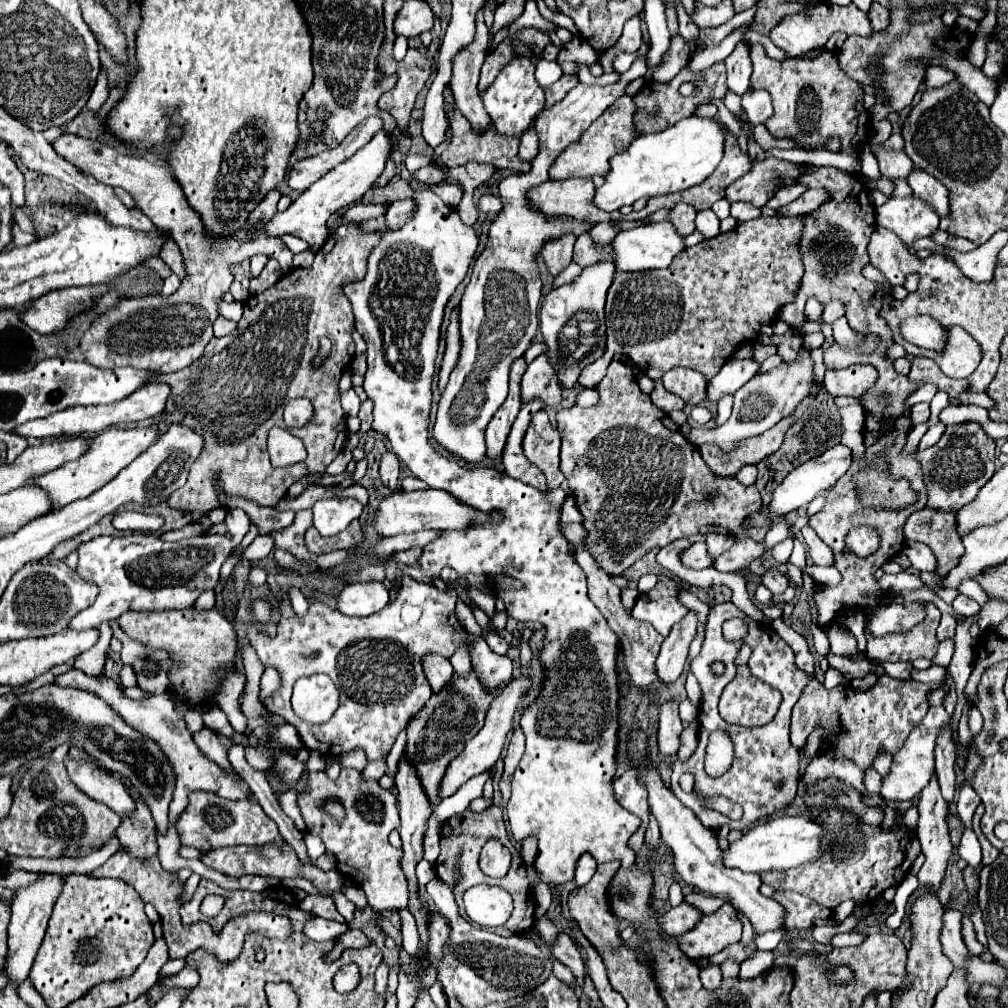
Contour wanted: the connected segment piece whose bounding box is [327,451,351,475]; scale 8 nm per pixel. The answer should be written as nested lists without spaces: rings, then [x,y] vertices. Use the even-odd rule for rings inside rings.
[[[343,451],[343,453],[327,467],[327,475],[339,475],[339,473],[343,473],[349,461],[351,461],[351,453],[345,453],[345,451]]]

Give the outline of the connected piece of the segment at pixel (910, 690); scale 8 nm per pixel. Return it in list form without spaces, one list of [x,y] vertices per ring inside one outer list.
[[[881,675],[875,687],[867,691],[855,691],[851,685],[837,685],[827,689],[823,683],[813,679],[805,687],[801,699],[793,707],[791,717],[791,743],[803,749],[807,737],[815,727],[823,729],[819,755],[831,755],[835,759],[849,759],[861,771],[873,767],[873,759],[879,751],[889,751],[895,755],[915,725],[925,717],[929,709],[927,691],[941,685],[925,685],[917,681],[897,681],[889,675]]]

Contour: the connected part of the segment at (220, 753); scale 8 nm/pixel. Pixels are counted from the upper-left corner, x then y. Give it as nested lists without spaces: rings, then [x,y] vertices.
[[[205,727],[205,729],[201,729],[199,733],[193,733],[193,741],[195,741],[195,745],[197,745],[203,753],[207,753],[209,759],[213,759],[223,771],[227,771],[229,775],[237,777],[237,773],[233,771],[231,763],[227,761],[225,749],[233,745],[227,737],[223,737],[223,735],[219,735],[219,733],[215,733],[215,731],[211,731],[211,729]]]

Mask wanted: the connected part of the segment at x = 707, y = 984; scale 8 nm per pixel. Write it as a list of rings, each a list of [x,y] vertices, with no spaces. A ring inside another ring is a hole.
[[[709,965],[701,971],[701,979],[703,979],[703,987],[713,991],[713,989],[719,989],[721,987],[721,969],[719,965]]]

